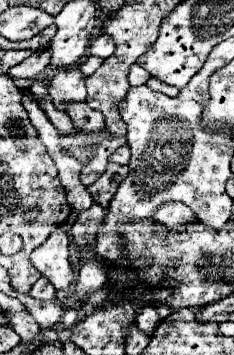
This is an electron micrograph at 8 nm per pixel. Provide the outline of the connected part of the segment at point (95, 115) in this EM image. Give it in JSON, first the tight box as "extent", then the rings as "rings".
{"extent":[68,102,106,134],"rings":[[[86,102],[72,104],[68,108],[68,116],[72,118],[72,124],[76,126],[76,130],[82,130],[84,134],[100,134],[100,132],[106,130],[104,116],[96,110],[88,108]]]}

